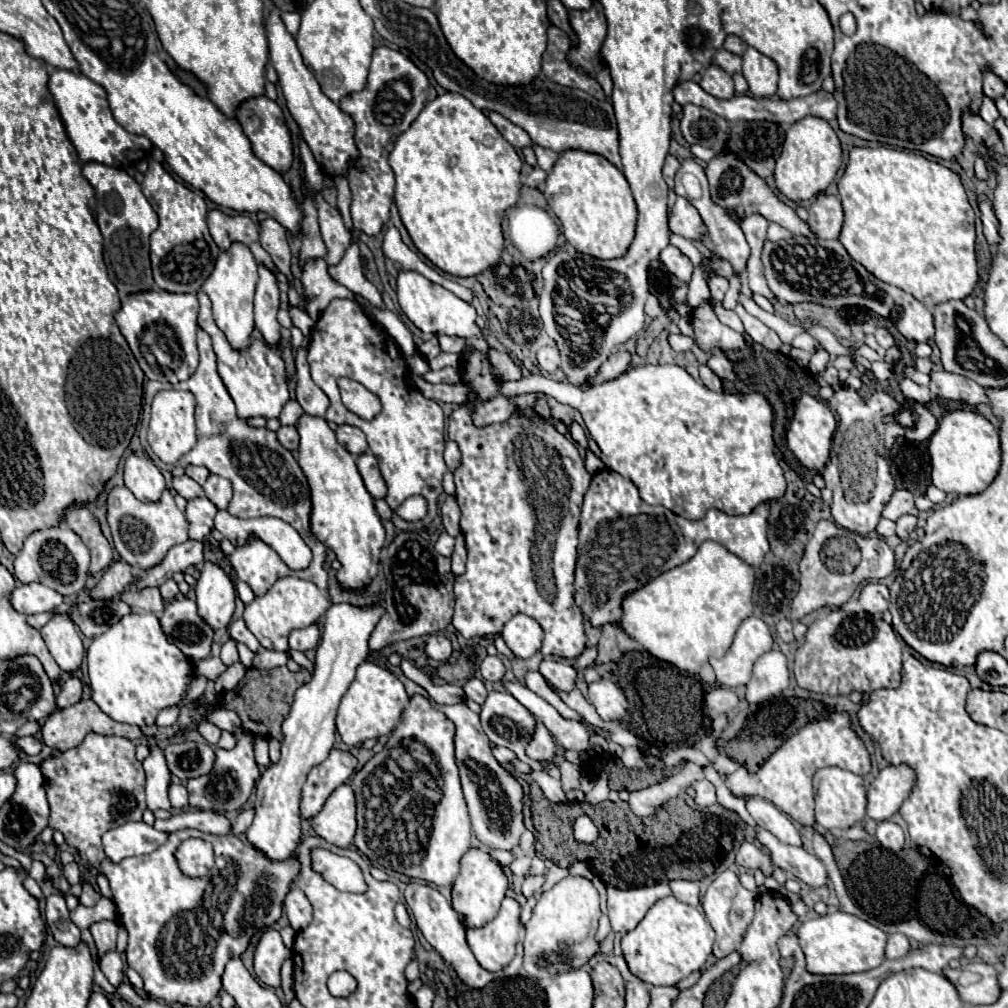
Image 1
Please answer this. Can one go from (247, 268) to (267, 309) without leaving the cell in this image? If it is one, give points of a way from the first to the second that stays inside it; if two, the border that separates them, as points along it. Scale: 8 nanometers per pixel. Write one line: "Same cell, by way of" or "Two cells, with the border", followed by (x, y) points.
Two cells, with the border (256, 330), (254, 298), (256, 293), (256, 286), (259, 282), (258, 265)

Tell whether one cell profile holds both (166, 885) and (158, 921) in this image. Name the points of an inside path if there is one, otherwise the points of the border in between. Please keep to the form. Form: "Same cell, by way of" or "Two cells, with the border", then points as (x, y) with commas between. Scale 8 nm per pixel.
Same cell, by way of (155, 901)

